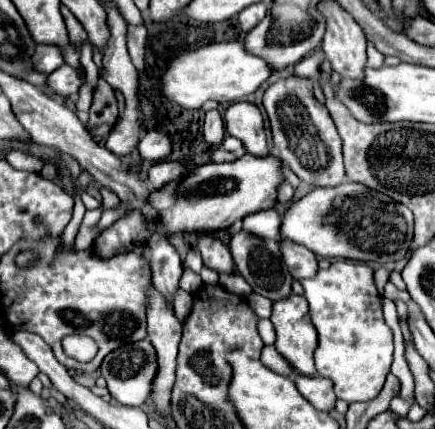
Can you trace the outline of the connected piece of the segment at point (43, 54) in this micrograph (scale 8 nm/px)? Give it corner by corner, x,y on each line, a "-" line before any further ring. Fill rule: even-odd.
37,46
31,58
31,64
33,64
33,70
41,74
51,74
63,64
61,50
57,50
57,46

